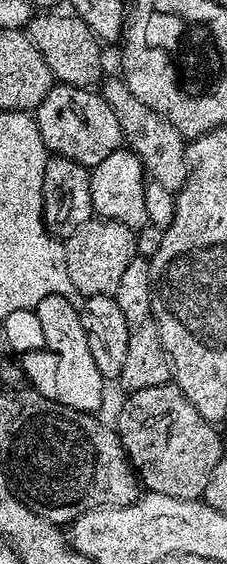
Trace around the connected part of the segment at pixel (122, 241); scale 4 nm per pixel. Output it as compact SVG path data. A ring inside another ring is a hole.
M90 219L78 226L64 241L66 251L66 271L74 287L85 297L115 294L118 279L122 279L126 267L137 257L136 233L127 225L117 221Z

